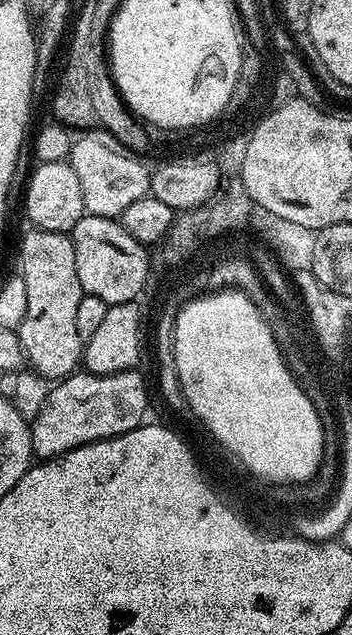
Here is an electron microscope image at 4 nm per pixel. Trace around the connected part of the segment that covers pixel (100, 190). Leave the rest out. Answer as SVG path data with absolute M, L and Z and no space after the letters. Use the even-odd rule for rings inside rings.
M83 132L71 143L69 159L73 172L81 184L83 208L86 213L102 218L118 219L129 204L148 197L151 174L142 157L126 150L117 139L102 132Z

